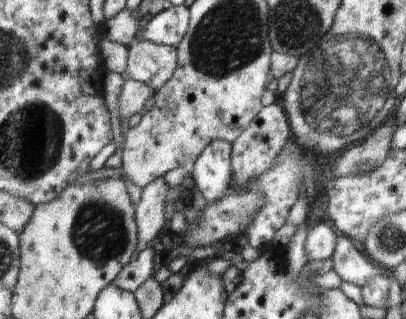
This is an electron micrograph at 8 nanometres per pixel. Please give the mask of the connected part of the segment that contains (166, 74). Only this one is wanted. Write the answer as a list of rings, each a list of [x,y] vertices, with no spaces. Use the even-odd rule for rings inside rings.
[[[134,41],[128,47],[126,72],[132,80],[148,84],[156,92],[172,79],[178,60],[177,47]]]

